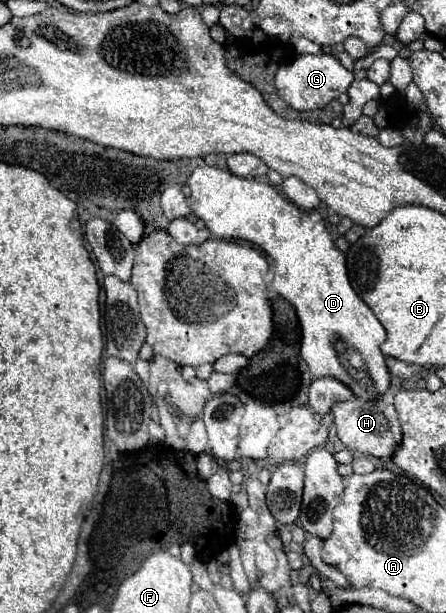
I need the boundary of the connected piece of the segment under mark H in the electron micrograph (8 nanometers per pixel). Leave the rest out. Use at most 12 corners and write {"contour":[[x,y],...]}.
{"contour":[[383,399],[331,407],[347,449],[389,457],[401,439],[397,411]]}

